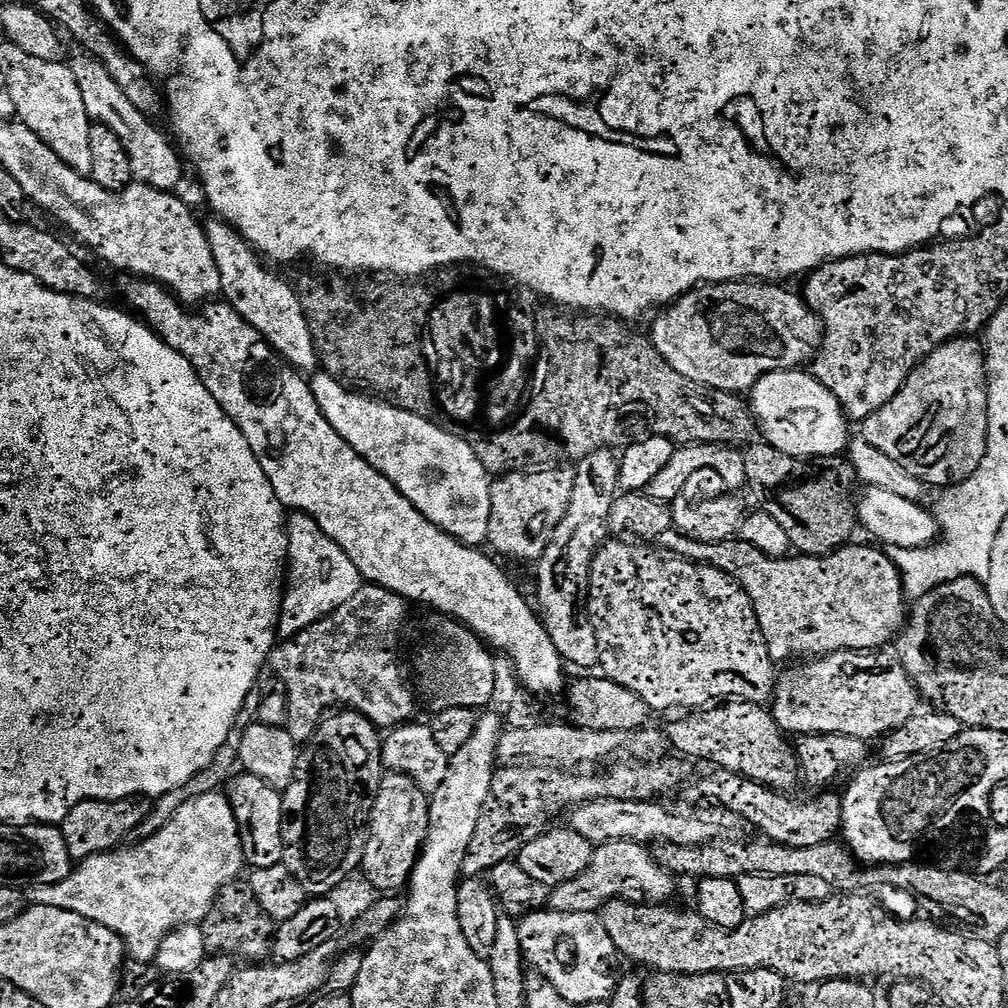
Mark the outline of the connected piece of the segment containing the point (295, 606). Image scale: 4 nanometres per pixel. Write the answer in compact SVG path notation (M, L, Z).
M293 511L286 520L286 531L288 534L288 559L286 561L286 580L288 585L283 585L282 599L279 601L280 619L278 621L278 632L281 637L287 638L297 636L303 628L309 628L315 620L321 620L329 616L335 608L346 598L350 598L358 591L362 583L360 571L346 558L346 554L330 537L316 525L316 520L310 518L304 512Z

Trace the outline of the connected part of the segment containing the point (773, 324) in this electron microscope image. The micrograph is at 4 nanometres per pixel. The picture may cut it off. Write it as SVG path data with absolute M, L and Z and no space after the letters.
M728 280L724 284L701 284L700 287L692 289L691 292L686 292L683 296L679 296L678 299L672 301L659 313L661 316L653 322L652 332L650 331L652 345L654 345L658 354L662 354L662 358L666 358L666 362L670 362L670 366L674 366L674 370L678 370L678 374L682 374L682 378L690 378L702 386L717 388L723 392L745 393L766 374L771 372L791 372L807 365L820 347L822 339L820 320L808 309L808 305L804 303L801 295L796 293L795 296L794 293L787 292L784 288L787 287L781 286L776 282L757 282L754 280Z

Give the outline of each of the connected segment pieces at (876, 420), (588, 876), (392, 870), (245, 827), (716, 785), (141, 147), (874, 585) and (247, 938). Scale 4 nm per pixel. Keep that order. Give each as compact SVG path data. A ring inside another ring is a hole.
M957 338L938 345L912 369L892 400L862 422L863 440L878 446L890 462L898 462L907 474L937 490L971 478L987 452L988 373L984 354L981 341L976 338Z
M615 840L597 844L592 849L588 865L570 882L562 882L551 889L550 908L554 912L595 913L607 900L631 900L633 904L664 902L675 890L677 881L667 872L649 849L632 840Z
M388 772L380 782L368 814L366 840L360 872L380 892L396 888L409 879L429 826L429 797L400 772Z
M239 775L229 782L226 790L228 805L236 819L239 851L240 848L244 851L244 860L249 864L249 869L279 865L284 854L280 837L280 827L284 821L281 793L257 776Z
M712 770L709 776L701 778L697 784L689 783L683 789L684 796L693 800L693 805L700 806L703 800L712 800L713 805L719 806L725 812L753 824L759 835L765 840L773 840L782 846L822 846L833 839L832 836L841 831L840 819L842 818L842 800L832 790L824 790L820 796L812 796L809 800L795 800L783 791L769 788L767 784L759 784L748 780L739 772L725 772ZM689 787L689 788L688 788ZM688 788L688 789L687 789ZM744 819L744 820L743 820Z
M87 54L79 55L70 60L70 67L74 74L74 82L78 82L78 90L82 90L82 102L88 111L89 121L104 124L121 140L121 146L129 156L133 181L149 184L150 187L163 192L176 190L184 172L180 169L181 155L174 147L173 141L167 135L164 137L152 125L149 117L130 106L130 98L126 98L126 94L122 94L122 90L113 85L110 74L100 65L99 60Z
M677 530L662 537L663 551L683 560L712 564L739 584L750 598L768 655L776 662L819 658L831 652L880 650L901 631L906 620L906 588L898 582L891 557L879 552L879 547L863 548L856 543L825 556L789 554L781 558L768 556L739 538L707 544Z
M228 881L220 888L208 912L199 921L205 949L212 954L244 958L246 962L258 962L271 953L272 937L276 924L263 914L247 881Z

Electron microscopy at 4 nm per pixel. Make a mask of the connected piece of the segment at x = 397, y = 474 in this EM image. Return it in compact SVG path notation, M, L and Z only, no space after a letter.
M322 370L315 375L310 380L312 394L326 422L369 466L377 468L428 521L447 535L469 546L487 541L490 473L464 437L445 432L413 412L347 392L337 380L326 378Z

